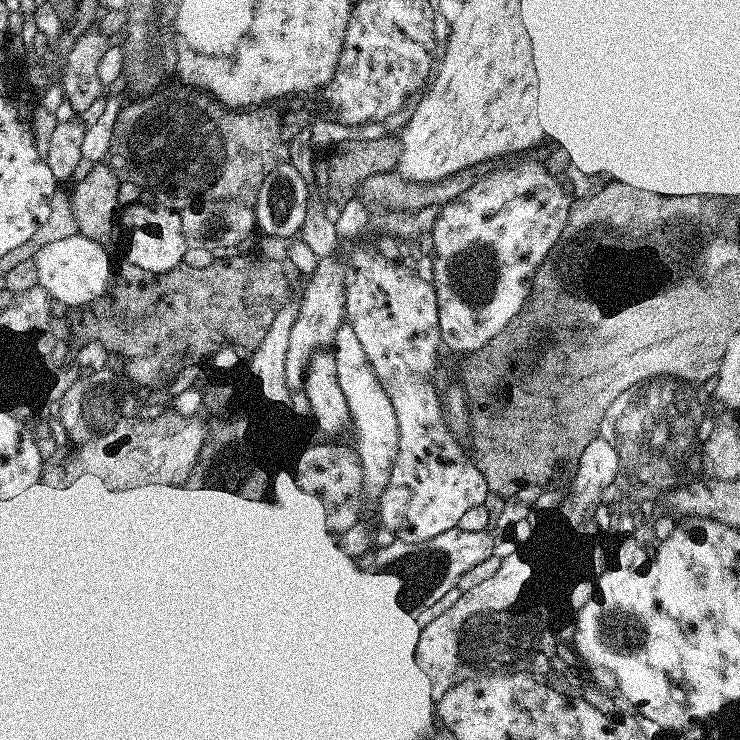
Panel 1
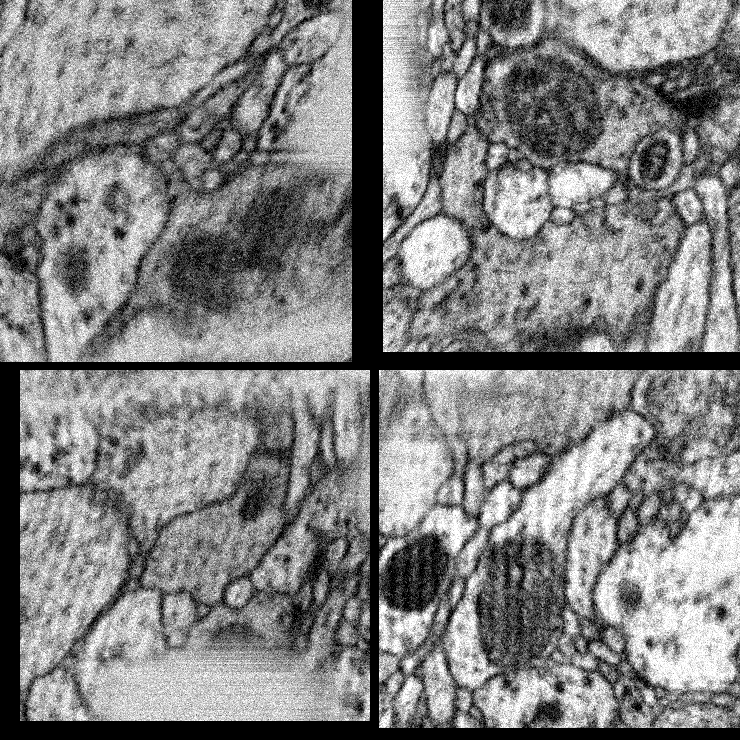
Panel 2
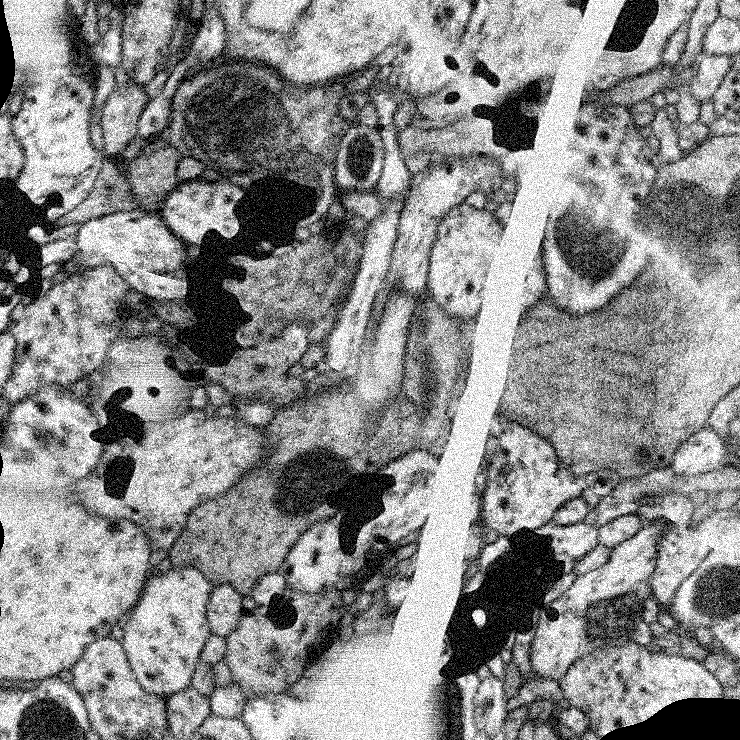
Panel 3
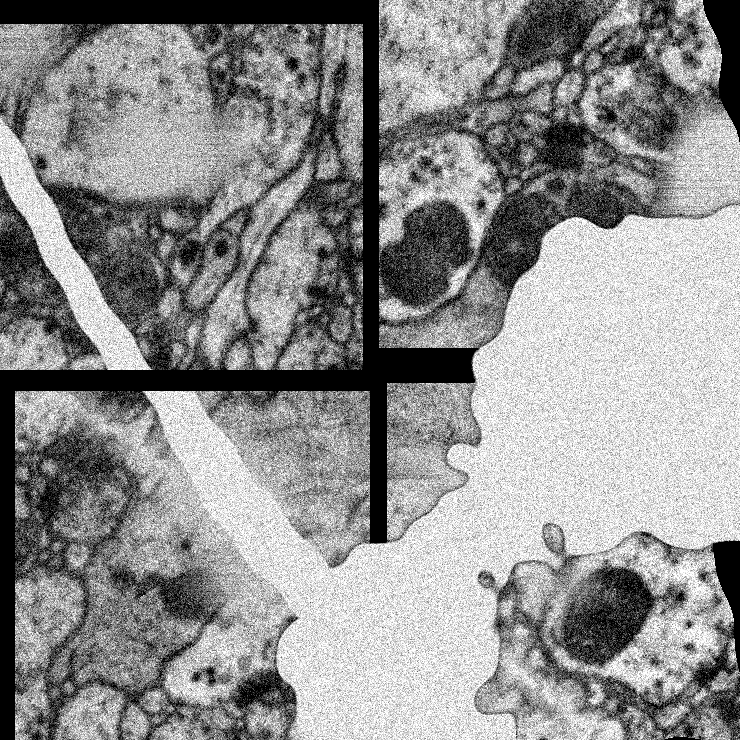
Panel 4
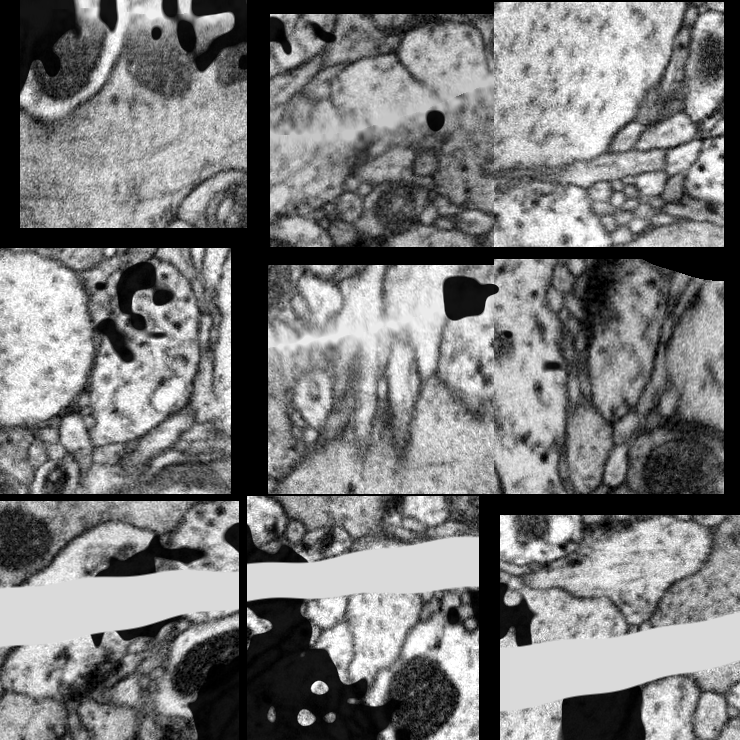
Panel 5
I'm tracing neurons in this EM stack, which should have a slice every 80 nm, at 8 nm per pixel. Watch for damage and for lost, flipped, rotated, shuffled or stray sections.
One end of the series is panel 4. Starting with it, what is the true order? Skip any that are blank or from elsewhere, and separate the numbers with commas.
4, 5, 3, 1, 2

